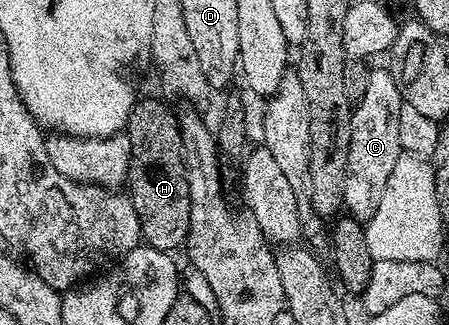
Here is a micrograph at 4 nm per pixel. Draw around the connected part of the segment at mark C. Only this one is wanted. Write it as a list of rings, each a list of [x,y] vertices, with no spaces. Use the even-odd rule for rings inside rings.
[[[374,67],[367,78],[367,91],[361,100],[356,101],[353,117],[351,118],[351,146],[347,150],[347,178],[343,186],[345,202],[344,211],[350,217],[360,222],[368,222],[379,210],[379,201],[383,199],[383,190],[387,188],[388,178],[399,158],[403,155],[403,149],[399,142],[399,114],[402,106],[401,91],[395,86],[395,78],[384,67]]]

